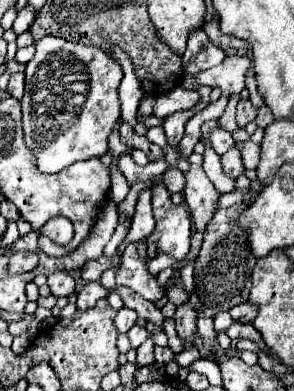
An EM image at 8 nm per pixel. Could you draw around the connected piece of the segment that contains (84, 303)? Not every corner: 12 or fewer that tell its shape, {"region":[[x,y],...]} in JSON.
{"region":[[88,282],[78,292],[78,310],[90,310],[108,290]]}

